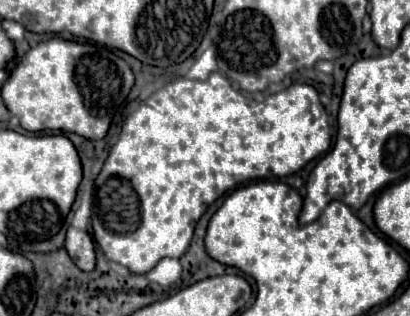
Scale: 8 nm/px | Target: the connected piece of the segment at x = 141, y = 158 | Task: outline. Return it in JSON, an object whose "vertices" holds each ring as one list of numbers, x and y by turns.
{"vertices":[[213,72,205,82,203,80,187,80,187,78,177,78,171,84,167,84,165,88,157,90,155,94,151,94,147,100,141,102,141,106,131,112,121,128,121,136,119,140,111,146,109,150,109,158,103,164,103,170,99,172,95,184,97,184,97,204,91,210,91,226,93,226,93,236,97,240,97,244,101,246,103,254,113,260,119,262,123,266,127,266,131,272,135,274,147,274,161,258,171,256,171,258,181,258,191,242,193,236,193,228,195,222,201,218,201,214,205,212,207,204,215,202,219,194,227,192,229,188,233,188,235,184,247,182,247,180,255,180,255,178,279,178,279,176,289,176,297,170,301,170,307,162,323,156,331,146,331,136,329,136,329,124,327,124,327,114,323,104,319,102,319,94,313,86,309,84,291,84,289,88,257,102,257,100,249,100,247,96,243,96,241,92,233,90,233,86,229,84,227,78,223,78,219,72]]}

